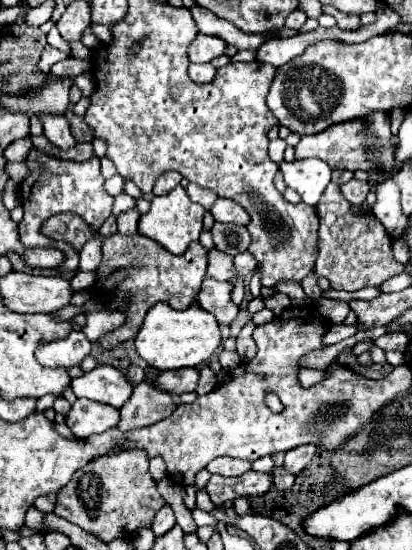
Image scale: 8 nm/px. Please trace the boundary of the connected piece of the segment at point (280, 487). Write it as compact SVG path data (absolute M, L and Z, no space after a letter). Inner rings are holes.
M284 466L274 468L272 476L274 476L274 486L276 486L278 492L286 492L286 490L290 490L292 484L294 484L294 476L292 476L290 472L286 472Z

